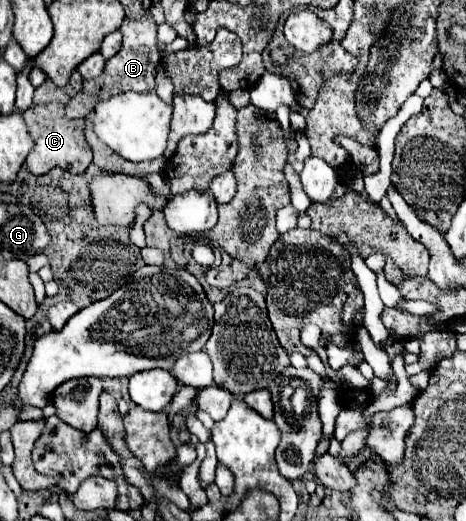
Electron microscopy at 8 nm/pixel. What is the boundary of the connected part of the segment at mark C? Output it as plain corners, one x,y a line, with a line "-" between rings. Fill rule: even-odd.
78,71
72,73
72,79
66,87
54,87
50,79
46,79
36,91
34,91
34,103
30,111
24,113
26,127
30,131
30,137
34,139
34,147
26,157
26,169
34,175
44,175
52,167
62,167
68,173
84,173
88,165
92,163
92,149
84,137
84,119
68,119
64,115
66,103
82,89
82,75

